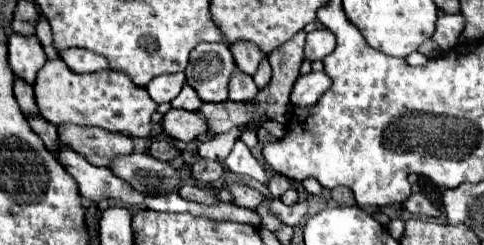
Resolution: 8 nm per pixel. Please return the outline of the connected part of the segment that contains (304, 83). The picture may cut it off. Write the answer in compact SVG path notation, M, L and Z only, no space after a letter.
M322 70L300 76L292 88L290 102L296 108L312 108L320 100L320 96L330 88L330 82L332 80Z

